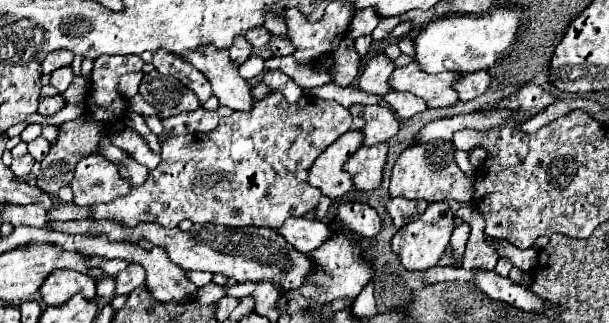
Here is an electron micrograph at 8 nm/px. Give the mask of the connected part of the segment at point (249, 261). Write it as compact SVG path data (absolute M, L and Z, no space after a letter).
M74 219L74 221L48 221L46 227L60 231L60 233L78 233L78 235L90 235L90 237L106 237L108 241L132 241L138 243L140 239L150 241L152 245L162 247L168 257L182 265L186 271L210 271L210 273L222 273L224 277L232 277L238 283L260 283L268 281L276 285L282 293L298 289L308 275L316 269L314 261L306 255L294 249L282 235L278 235L274 229L268 227L222 227L222 225L192 225L190 231L180 231L178 227L166 229L158 223L136 223L136 225L124 225L116 219Z

